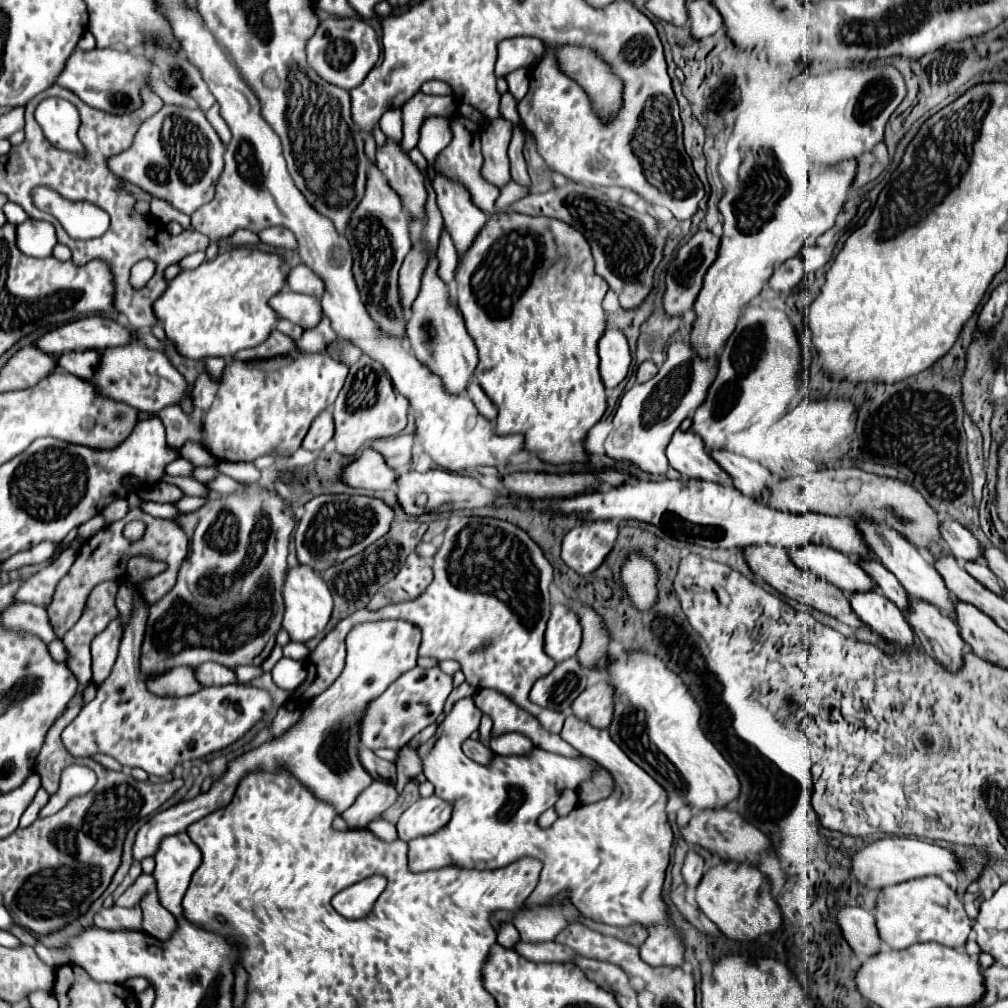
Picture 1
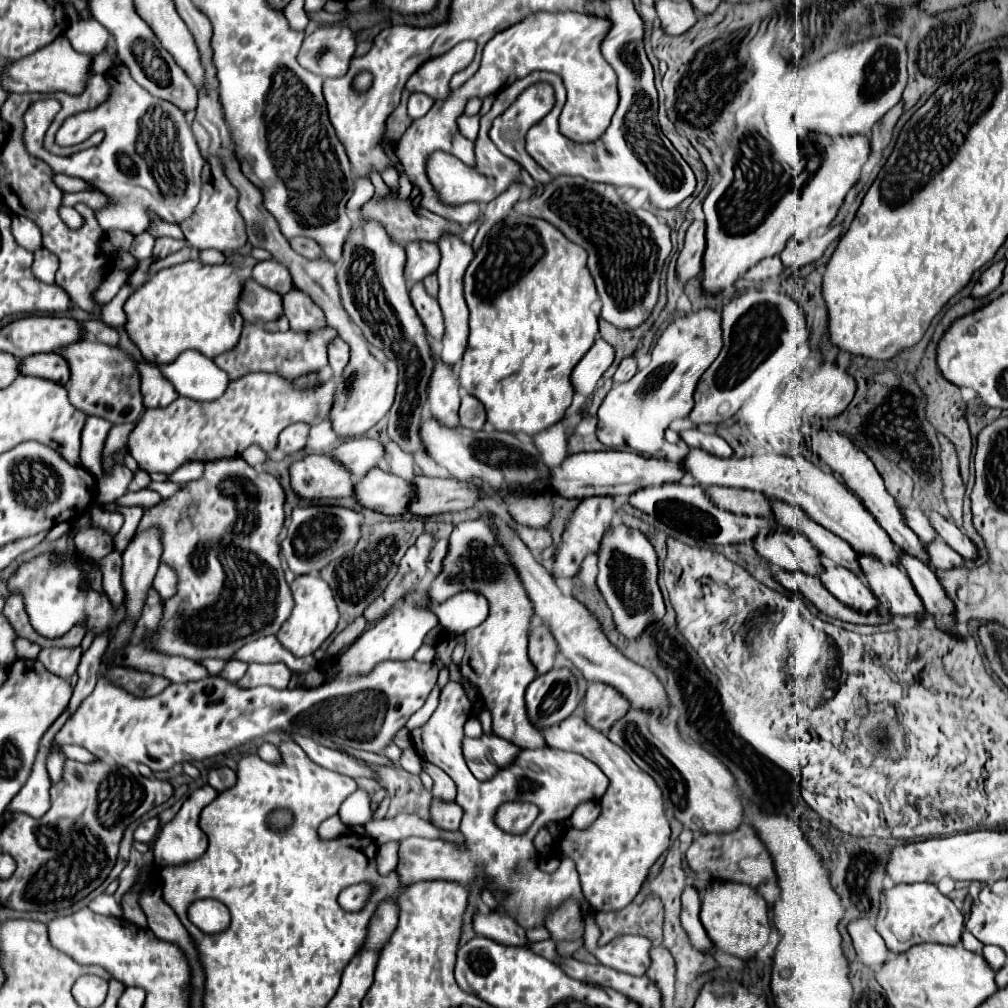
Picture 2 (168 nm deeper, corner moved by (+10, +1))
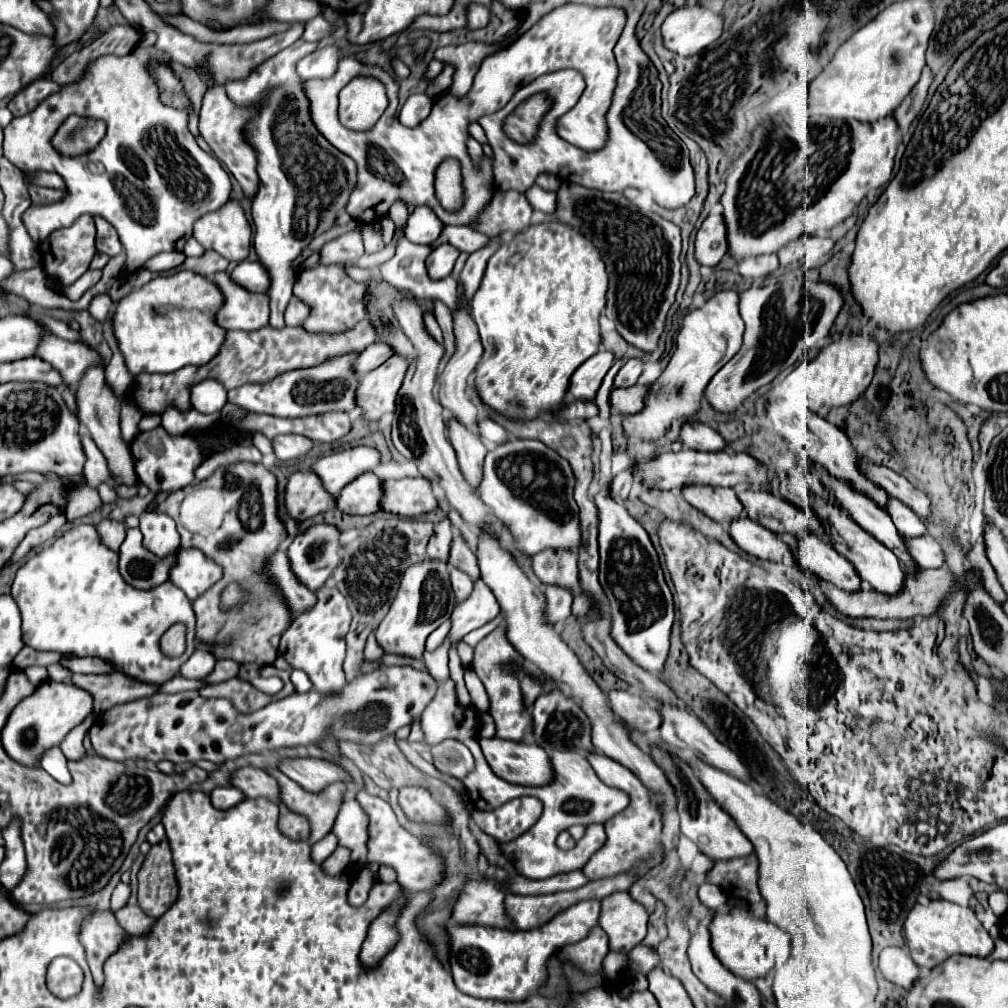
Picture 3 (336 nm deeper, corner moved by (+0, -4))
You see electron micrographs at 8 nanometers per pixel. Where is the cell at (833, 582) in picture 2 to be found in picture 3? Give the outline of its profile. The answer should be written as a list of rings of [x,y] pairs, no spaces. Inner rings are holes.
[[[806,531],[802,537],[798,537],[792,551],[796,555],[796,561],[808,573],[818,575],[820,579],[830,581],[844,591],[860,589],[860,577],[854,571],[852,563],[844,555],[834,551],[830,541],[826,541],[822,535]]]

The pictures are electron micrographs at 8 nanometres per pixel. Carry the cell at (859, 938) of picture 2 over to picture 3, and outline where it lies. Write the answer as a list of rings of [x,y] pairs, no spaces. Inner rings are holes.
[[[900,947],[884,949],[878,957],[878,967],[888,981],[892,981],[904,989],[914,985],[914,979],[920,977],[920,969],[912,961],[906,947],[904,949],[900,949]]]

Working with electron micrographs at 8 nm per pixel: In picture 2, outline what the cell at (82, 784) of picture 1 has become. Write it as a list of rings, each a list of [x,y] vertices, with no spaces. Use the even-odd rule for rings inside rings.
[[[56,720],[50,730],[42,736],[42,742],[40,742],[40,754],[34,762],[34,768],[32,768],[32,774],[26,782],[26,786],[22,786],[22,790],[14,796],[12,804],[6,806],[6,812],[8,814],[14,814],[14,812],[20,812],[20,814],[28,814],[32,818],[40,818],[48,812],[50,808],[50,796],[48,796],[48,790],[50,790],[50,780],[48,780],[48,774],[46,774],[46,754],[50,750],[50,742],[54,738],[54,734],[62,728],[60,720]]]

